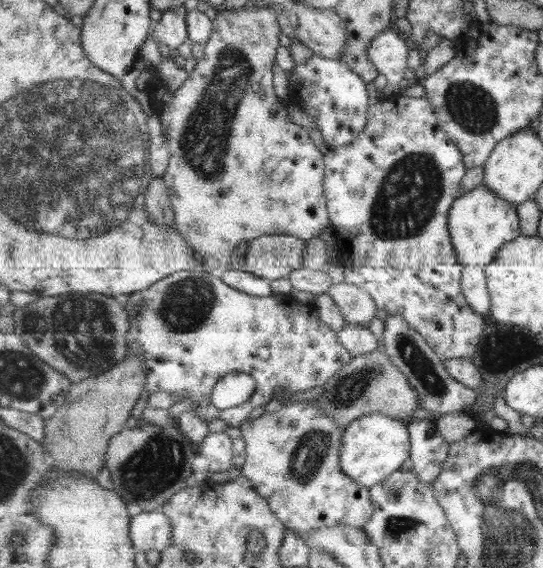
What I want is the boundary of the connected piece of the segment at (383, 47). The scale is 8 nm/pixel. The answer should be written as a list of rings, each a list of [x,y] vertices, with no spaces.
[[[393,28],[378,34],[369,48],[369,57],[388,82],[389,90],[398,90],[405,84],[408,70],[409,39]]]

